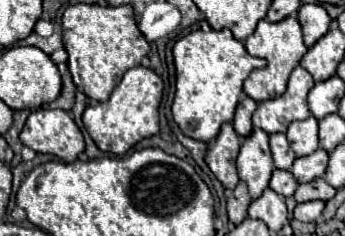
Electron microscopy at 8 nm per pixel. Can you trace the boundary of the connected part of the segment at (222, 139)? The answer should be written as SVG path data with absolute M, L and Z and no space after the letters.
M224 122L218 136L210 142L206 152L206 164L214 172L214 176L224 184L224 188L232 190L238 184L236 174L236 156L240 148L242 138L236 134L230 122Z

